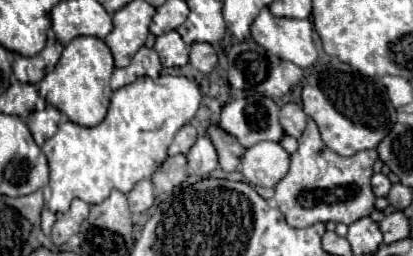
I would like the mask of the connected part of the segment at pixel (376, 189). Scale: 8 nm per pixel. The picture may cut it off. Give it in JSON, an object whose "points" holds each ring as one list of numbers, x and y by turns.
{"points":[[373,174,371,186,373,186,373,194,375,194,375,196,387,196,387,192,389,192,389,188,391,188,391,182,389,182,389,178,383,176,383,174]]}

